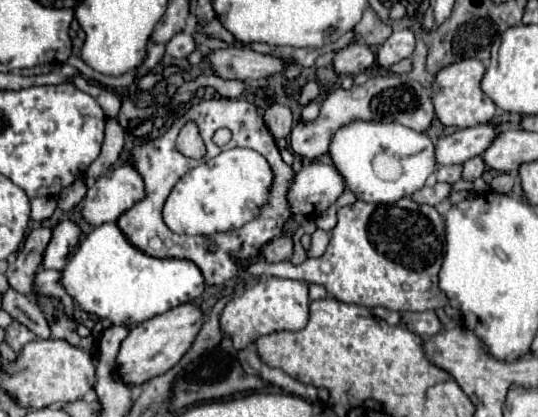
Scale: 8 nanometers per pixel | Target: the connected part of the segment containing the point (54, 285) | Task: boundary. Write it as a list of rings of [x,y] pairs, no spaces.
[[[41,269],[35,277],[35,289],[39,293],[47,293],[47,295],[53,295],[63,304],[65,309],[65,315],[67,317],[74,317],[74,302],[67,289],[63,289],[63,283],[61,283],[61,277],[63,273],[57,271],[57,269]]]

